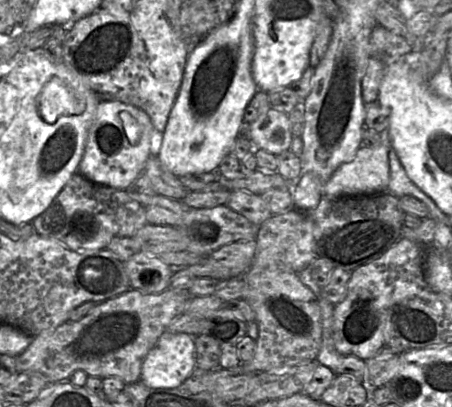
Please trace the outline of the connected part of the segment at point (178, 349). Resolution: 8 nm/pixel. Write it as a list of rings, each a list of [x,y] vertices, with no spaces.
[[[165,330],[142,363],[139,381],[152,389],[173,389],[195,370],[194,336]]]

